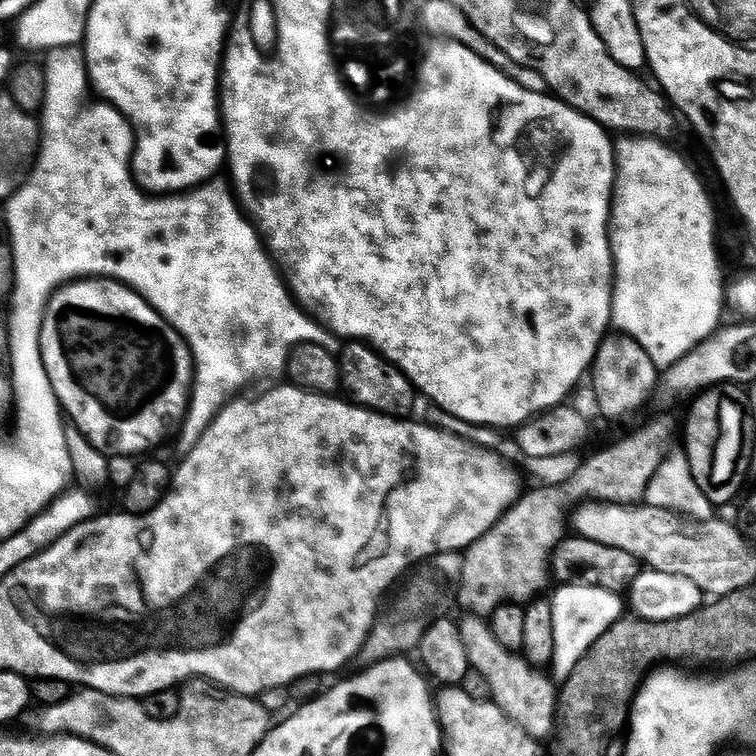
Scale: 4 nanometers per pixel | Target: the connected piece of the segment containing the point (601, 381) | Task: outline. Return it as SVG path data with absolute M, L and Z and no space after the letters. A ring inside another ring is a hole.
M609 334L596 351L596 363L590 369L591 380L596 387L596 404L600 407L601 414L618 420L646 403L655 388L657 391L658 369L635 338L623 334Z

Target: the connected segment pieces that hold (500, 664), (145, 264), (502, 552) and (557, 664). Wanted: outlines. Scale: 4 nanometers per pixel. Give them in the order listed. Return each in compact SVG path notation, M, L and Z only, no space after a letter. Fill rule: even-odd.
M476 618L464 619L468 620L461 619L459 626L462 642L466 642L468 663L488 681L492 703L500 707L509 719L535 741L544 742L547 736L549 739L554 732L553 681L541 669L532 667L523 655L508 652L506 646L502 646L498 638L494 638L491 627L487 623Z
M73 46L71 48L62 48L59 50L52 50L47 53L46 59L48 59L48 64L43 65L44 73L48 79L48 85L46 86L46 98L44 99L44 106L42 109L42 131L40 133L40 146L36 153L36 163L33 164L31 172L28 174L27 180L21 184L20 189L9 196L6 201L6 207L8 207L8 225L6 225L6 231L8 234L9 241L12 245L12 257L14 258L14 274L16 275L16 285L12 291L10 297L10 305L12 304L12 313L7 313L6 319L8 324L20 324L20 320L24 320L24 324L36 324L36 332L40 336L42 334L42 322L44 321L44 312L48 309L48 302L52 299L48 294L48 288L52 288L52 284L56 284L56 280L61 280L64 285L67 285L68 282L64 276L72 277L73 281L79 281L78 275L76 272L80 272L84 278L111 278L113 281L119 282L132 289L133 292L137 292L145 302L149 304L155 310L160 318L162 318L163 323L172 330L173 333L184 344L188 343L189 340L192 340L192 336L188 336L188 332L208 332L208 336L200 336L200 340L204 340L204 344L200 344L200 348L224 348L224 344L216 344L216 340L224 340L224 336L212 336L212 332L224 332L224 300L228 300L228 392L232 395L233 398L239 397L240 392L243 388L248 388L251 384L260 384L263 380L272 380L268 382L280 382L285 379L287 370L288 370L288 354L296 347L297 344L313 344L314 346L322 346L322 350L330 350L330 354L334 357L339 357L342 351L342 340L341 337L333 334L323 323L317 322L307 311L302 310L301 305L297 303L294 299L287 283L285 277L281 275L278 271L277 265L274 263L273 257L270 255L257 227L248 219L247 215L242 211L235 195L234 189L227 179L220 180L221 178L213 178L206 181L205 184L201 184L198 188L193 188L183 194L164 194L161 198L161 202L158 204L149 203L148 201L141 200L140 196L137 195L139 184L136 182L136 177L132 175L132 152L136 148L136 133L133 129L131 122L125 118L116 108L112 107L111 104L107 102L99 102L100 104L88 104L88 92L90 93L90 81L88 79L88 69L84 63L84 54L79 47Z
M652 420L633 436L590 457L565 484L525 491L514 507L463 553L458 583L465 613L488 618L504 604L524 606L543 597L549 591L552 556L566 539L573 509L585 502L639 505L644 500L640 488L648 488L650 478L662 466L671 436L670 421Z
M566 584L557 589L550 596L554 610L554 658L550 672L557 681L563 682L570 678L570 674L574 674L574 666L582 662L582 658L596 645L598 638L602 638L602 634L606 634L610 626L622 619L626 604L625 601L624 604L620 601L621 593L602 590L598 586Z

